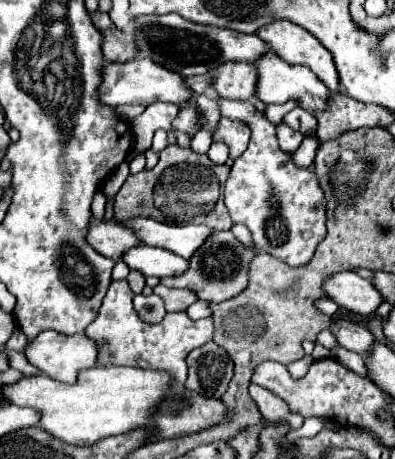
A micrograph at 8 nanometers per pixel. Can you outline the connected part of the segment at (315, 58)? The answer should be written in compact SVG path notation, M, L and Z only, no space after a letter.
M278 20L258 30L258 36L268 42L284 62L308 66L318 78L322 78L322 82L326 82L330 90L342 92L338 70L330 58L330 52L310 32L288 20Z

